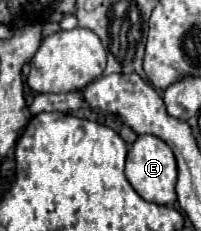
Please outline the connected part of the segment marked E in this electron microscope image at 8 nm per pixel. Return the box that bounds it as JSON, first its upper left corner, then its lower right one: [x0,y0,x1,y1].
[126,134,178,204]

